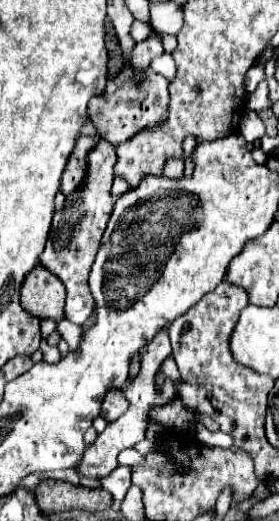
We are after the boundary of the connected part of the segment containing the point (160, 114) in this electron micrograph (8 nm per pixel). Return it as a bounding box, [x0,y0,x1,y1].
[89,65,169,145]

